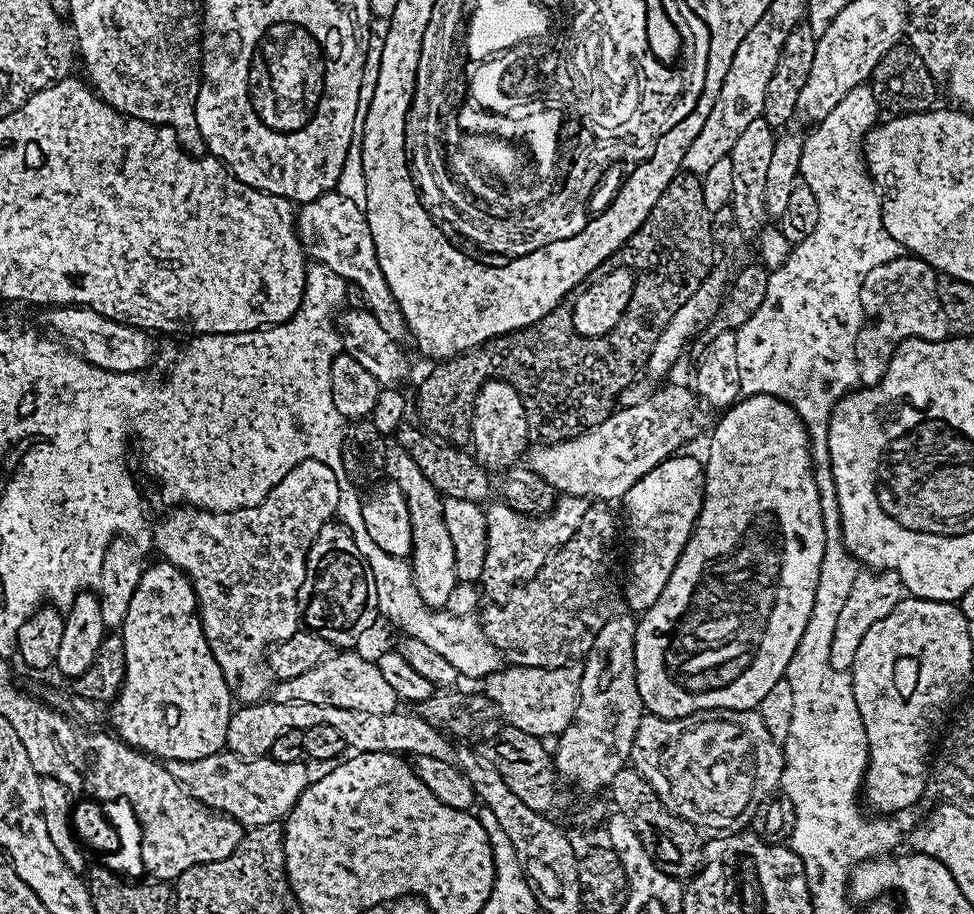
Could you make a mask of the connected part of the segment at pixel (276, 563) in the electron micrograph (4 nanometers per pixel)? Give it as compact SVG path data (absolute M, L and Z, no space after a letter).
M307 460L298 466L294 466L294 470L290 470L290 474L286 474L286 478L282 478L282 482L278 482L278 486L274 486L274 490L270 490L268 497L262 503L256 504L252 508L239 508L233 512L208 512L205 508L176 506L180 508L166 513L157 522L156 529L152 532L152 540L156 543L157 550L164 555L161 557L184 573L188 577L189 583L192 584L192 589L196 593L196 606L200 617L200 626L204 630L206 642L210 646L210 650L214 654L214 658L220 668L244 668L244 664L263 665L266 660L266 649L269 646L290 638L297 632L301 619L296 606L296 595L304 581L308 551L314 542L314 538L322 530L322 526L335 517L332 515L335 514L336 507L340 504L340 484L336 481L336 475L338 476L337 469L326 466L317 460Z

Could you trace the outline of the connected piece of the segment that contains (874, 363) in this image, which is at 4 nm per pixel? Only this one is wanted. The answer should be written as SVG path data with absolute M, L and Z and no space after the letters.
M902 254L875 270L866 274L866 282L862 282L860 301L864 320L858 330L858 338L854 342L854 362L858 378L870 378L870 386L877 384L886 374L890 359L890 347L899 346L904 340L943 340L949 335L948 326L944 323L944 315L940 313L940 303L936 294L938 273L932 265L921 260L919 256Z

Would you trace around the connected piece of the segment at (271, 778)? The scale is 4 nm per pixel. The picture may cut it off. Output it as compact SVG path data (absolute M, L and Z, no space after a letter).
M227 750L215 752L206 758L170 760L166 764L170 774L191 793L194 799L200 800L206 808L234 817L241 827L247 829L279 823L287 817L293 806L296 805L298 798L311 783L312 774L309 774L307 766L309 767L302 760L298 763L278 763L274 762L269 756L256 757L250 760Z

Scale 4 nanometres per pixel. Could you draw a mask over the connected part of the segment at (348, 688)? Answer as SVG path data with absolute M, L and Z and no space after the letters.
M356 650L337 651L326 662L314 666L312 670L306 670L306 674L279 681L273 692L271 689L271 699L278 702L310 702L314 706L338 706L342 710L366 710L366 714L395 713L397 696L382 678L378 664L352 651Z

